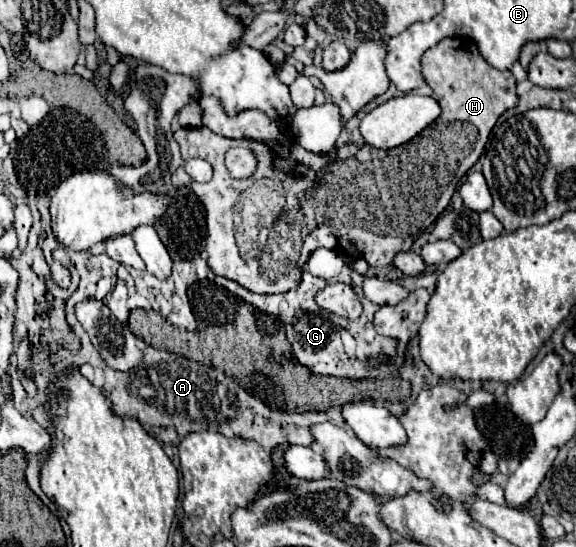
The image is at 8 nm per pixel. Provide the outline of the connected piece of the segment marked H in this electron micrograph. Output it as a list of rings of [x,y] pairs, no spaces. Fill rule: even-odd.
[[[444,38],[424,54],[422,68],[426,84],[438,96],[442,114],[408,144],[392,150],[370,148],[372,158],[364,162],[356,160],[354,156],[342,156],[340,150],[332,150],[328,154],[312,154],[294,142],[292,160],[296,160],[302,168],[302,178],[294,178],[272,170],[272,154],[260,142],[230,140],[210,132],[206,126],[180,128],[174,132],[184,160],[204,158],[214,168],[214,176],[206,184],[196,184],[184,168],[178,168],[172,174],[172,186],[190,188],[206,208],[206,252],[210,270],[218,276],[238,282],[246,290],[260,294],[280,294],[298,286],[304,262],[316,248],[340,248],[342,254],[358,254],[364,260],[388,260],[390,264],[398,252],[410,250],[414,238],[420,234],[420,228],[426,230],[450,204],[450,198],[462,176],[480,158],[498,116],[518,104],[512,72],[500,72],[494,66],[488,66],[488,62],[484,62],[482,54],[478,52],[476,42],[470,38]],[[236,146],[252,150],[258,160],[258,170],[250,178],[236,180],[224,166],[226,150]],[[266,176],[280,178],[286,190],[286,206],[280,218],[274,222],[274,228],[270,230],[260,256],[244,260],[238,254],[234,240],[232,206],[240,192]],[[304,198],[308,198],[308,202],[304,202]],[[290,210],[292,214],[288,214]]]

